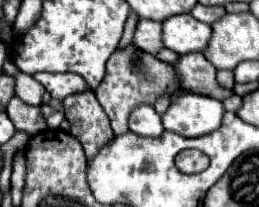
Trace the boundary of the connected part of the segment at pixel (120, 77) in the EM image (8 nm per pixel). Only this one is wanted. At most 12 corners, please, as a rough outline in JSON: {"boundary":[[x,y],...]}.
{"boundary":[[131,42],[107,62],[95,96],[113,132],[141,104],[181,90],[175,66]]}

